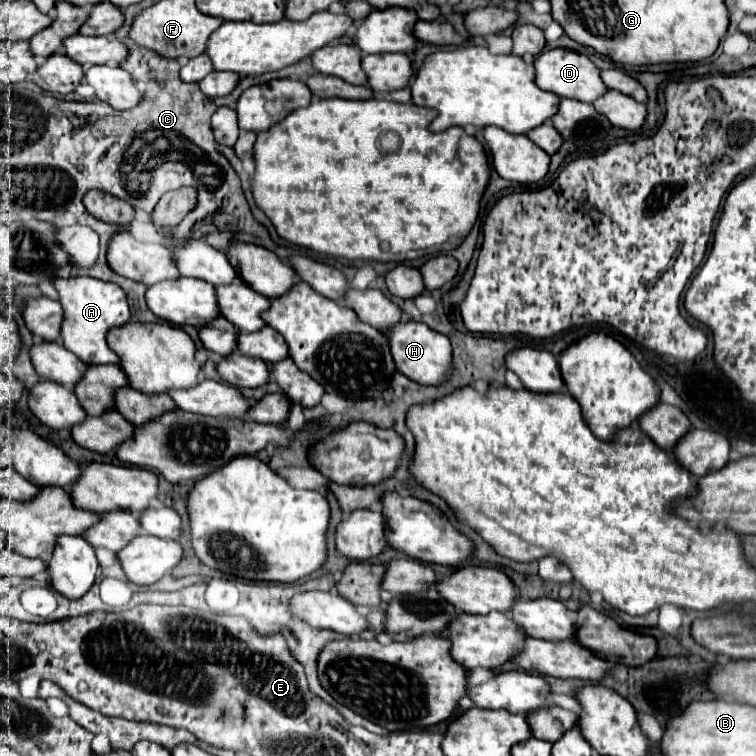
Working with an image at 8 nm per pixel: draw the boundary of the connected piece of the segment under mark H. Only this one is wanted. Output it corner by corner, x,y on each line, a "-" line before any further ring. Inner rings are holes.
400,320
398,324
390,326
388,332
384,332
390,352
396,364
396,370
408,376
410,380
418,384
442,384
448,374
452,372
452,346
448,338
432,328
428,328
424,322
414,320

